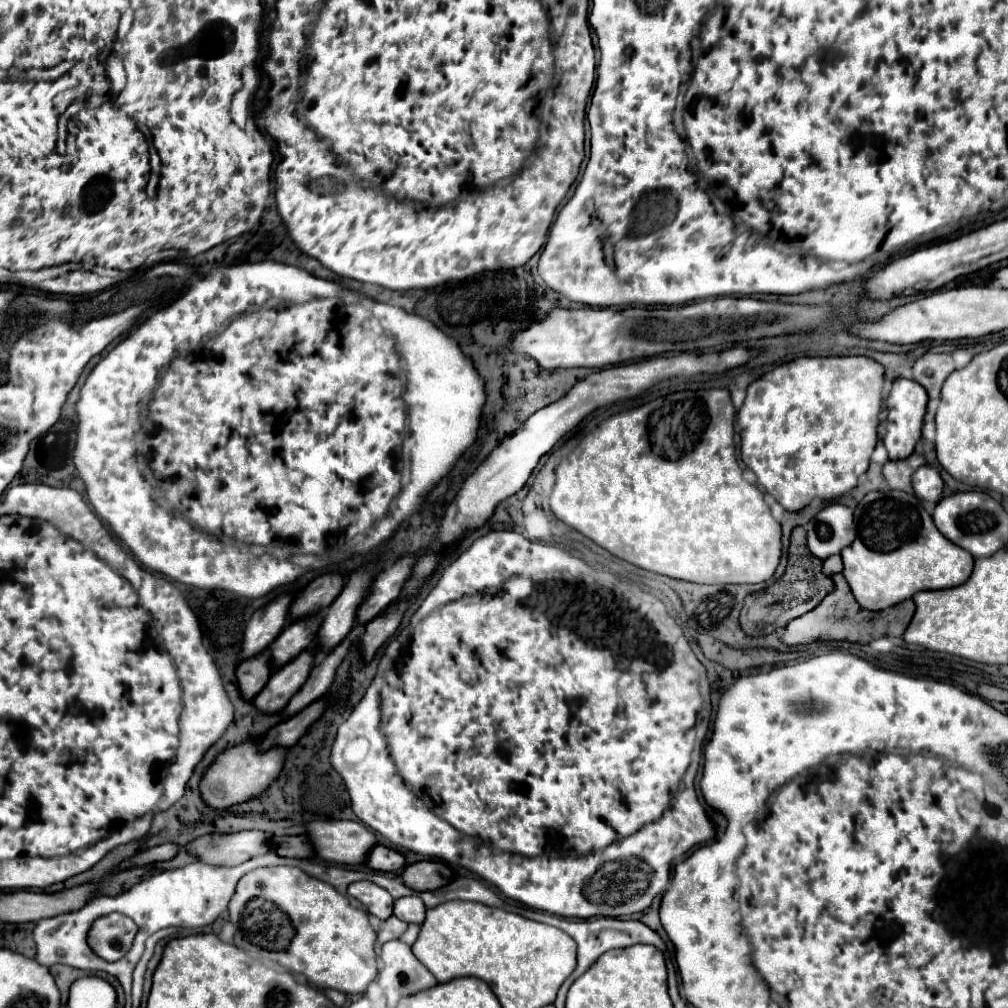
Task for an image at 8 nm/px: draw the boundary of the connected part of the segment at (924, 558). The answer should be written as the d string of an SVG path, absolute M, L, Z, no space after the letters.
M904 491L868 493L856 509L856 525L858 525L858 537L848 549L842 551L842 561L844 561L844 577L856 601L864 609L888 609L890 605L902 603L904 599L912 599L914 593L918 591L958 587L972 575L974 559L970 557L970 553L966 549L960 549L958 545L952 545L952 541L948 541L936 529L924 505L910 493Z

